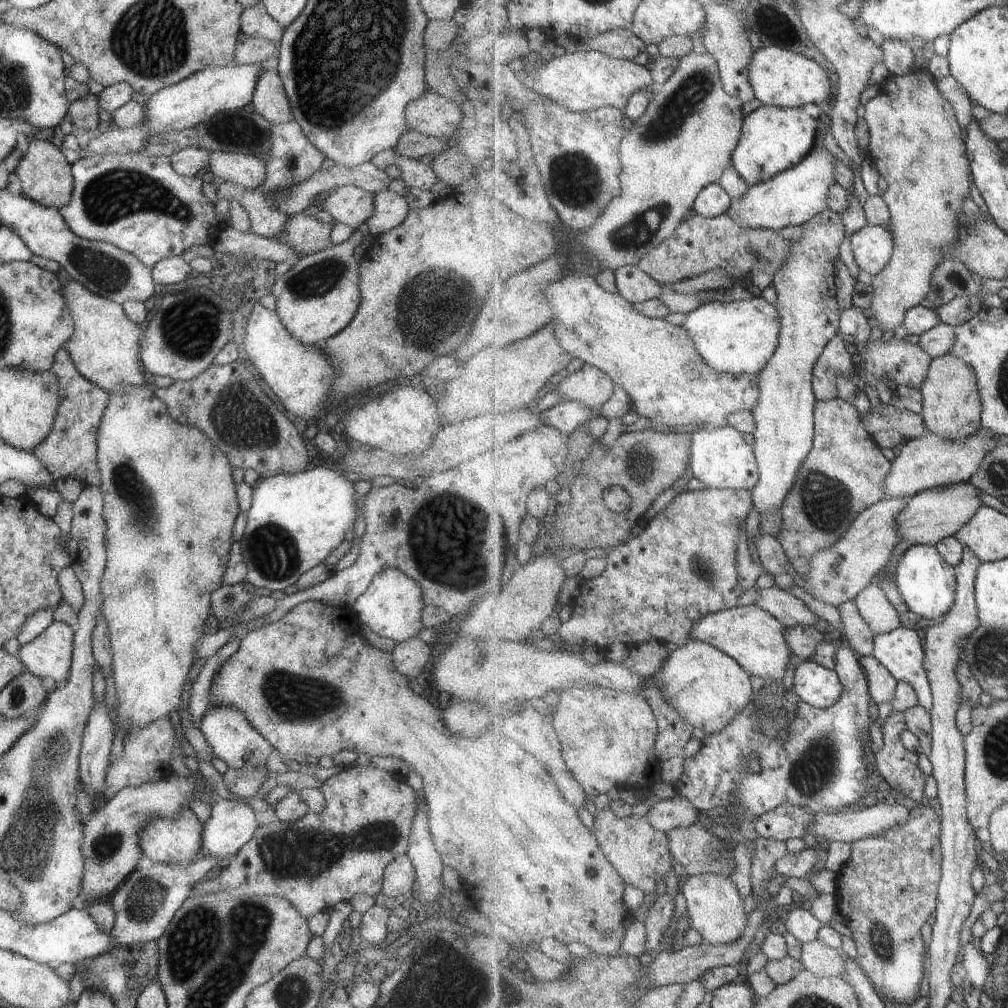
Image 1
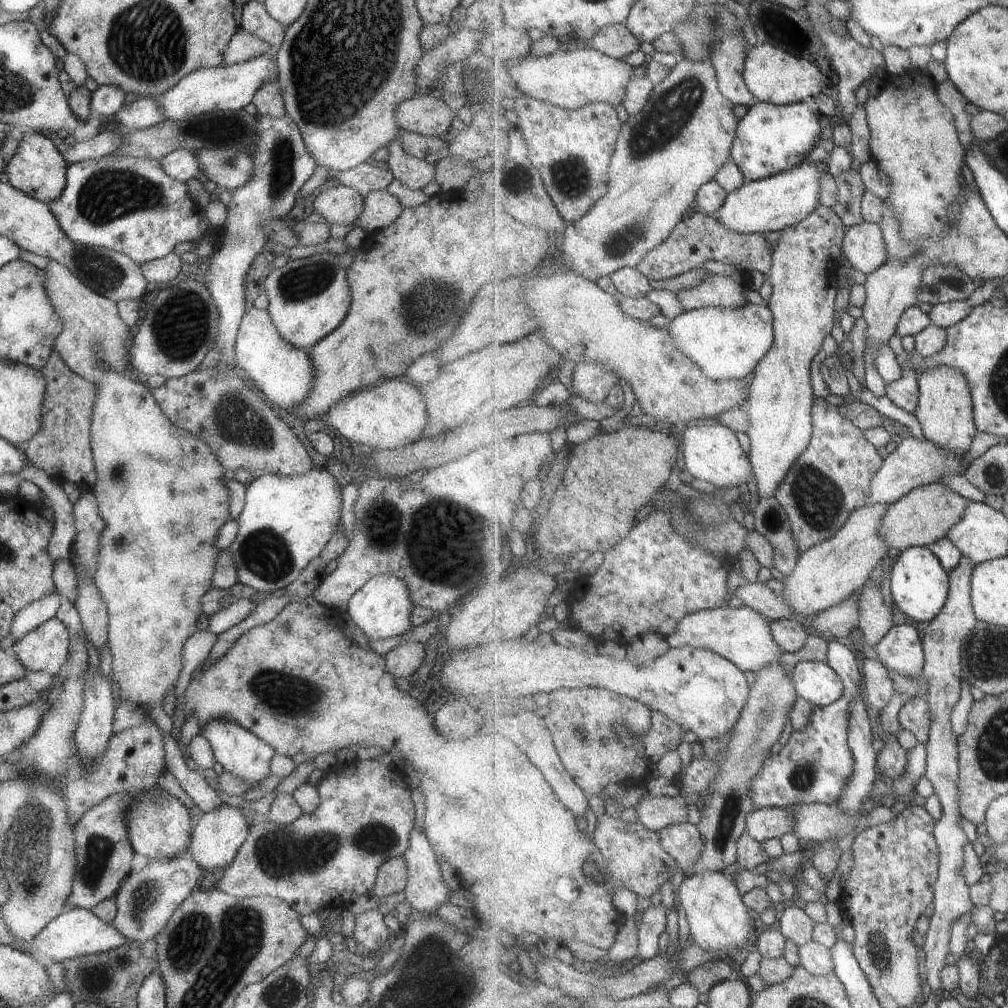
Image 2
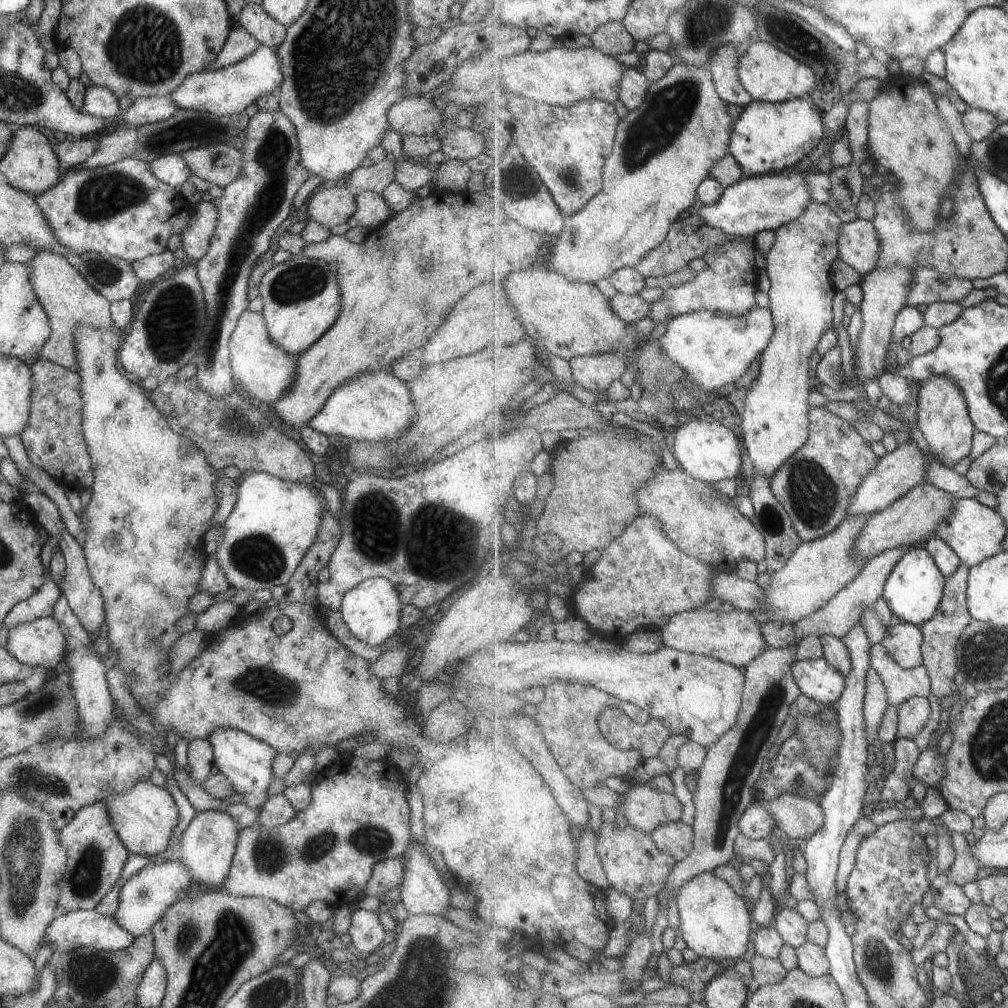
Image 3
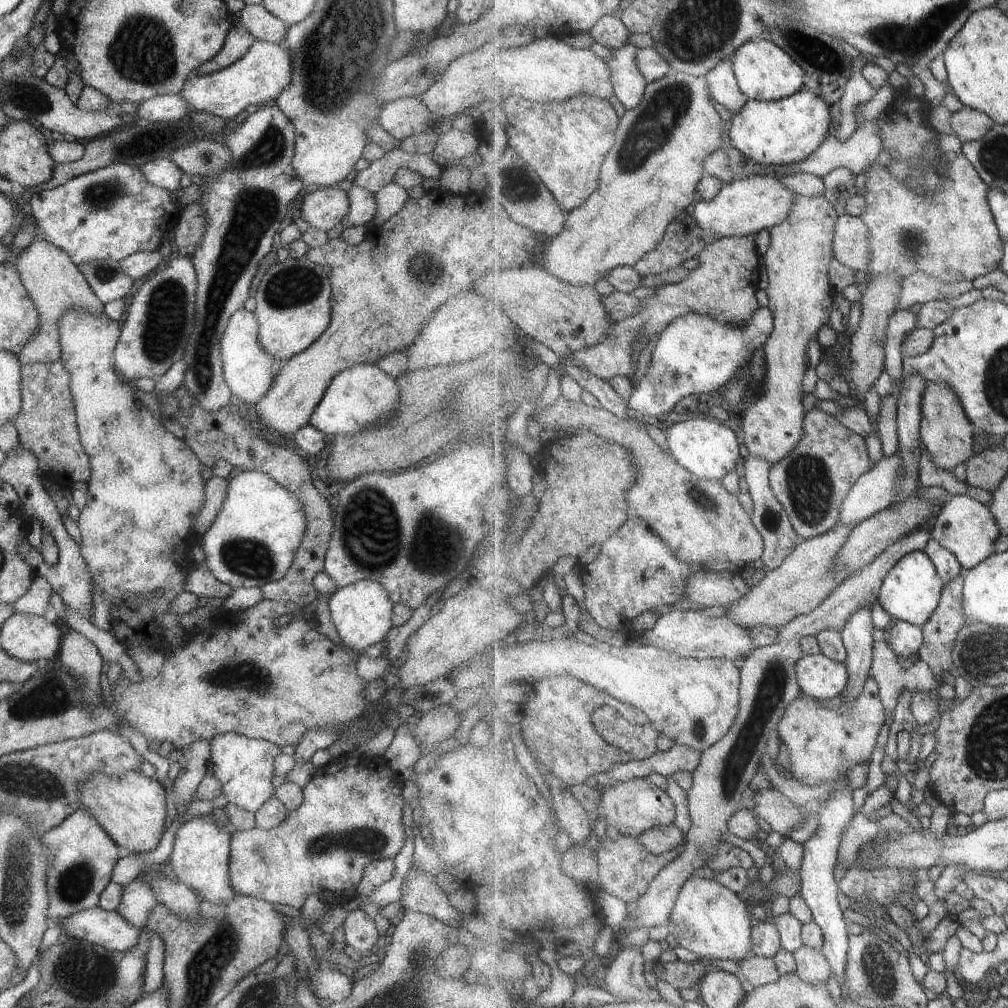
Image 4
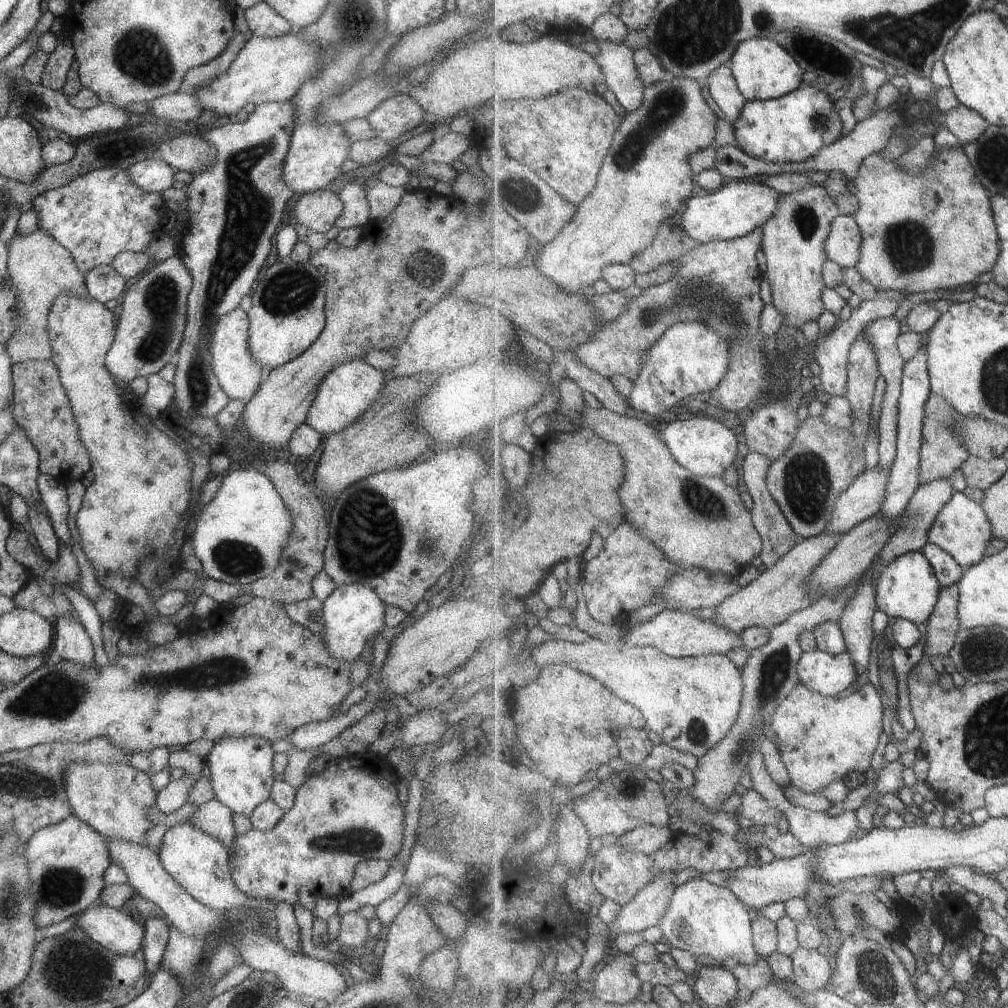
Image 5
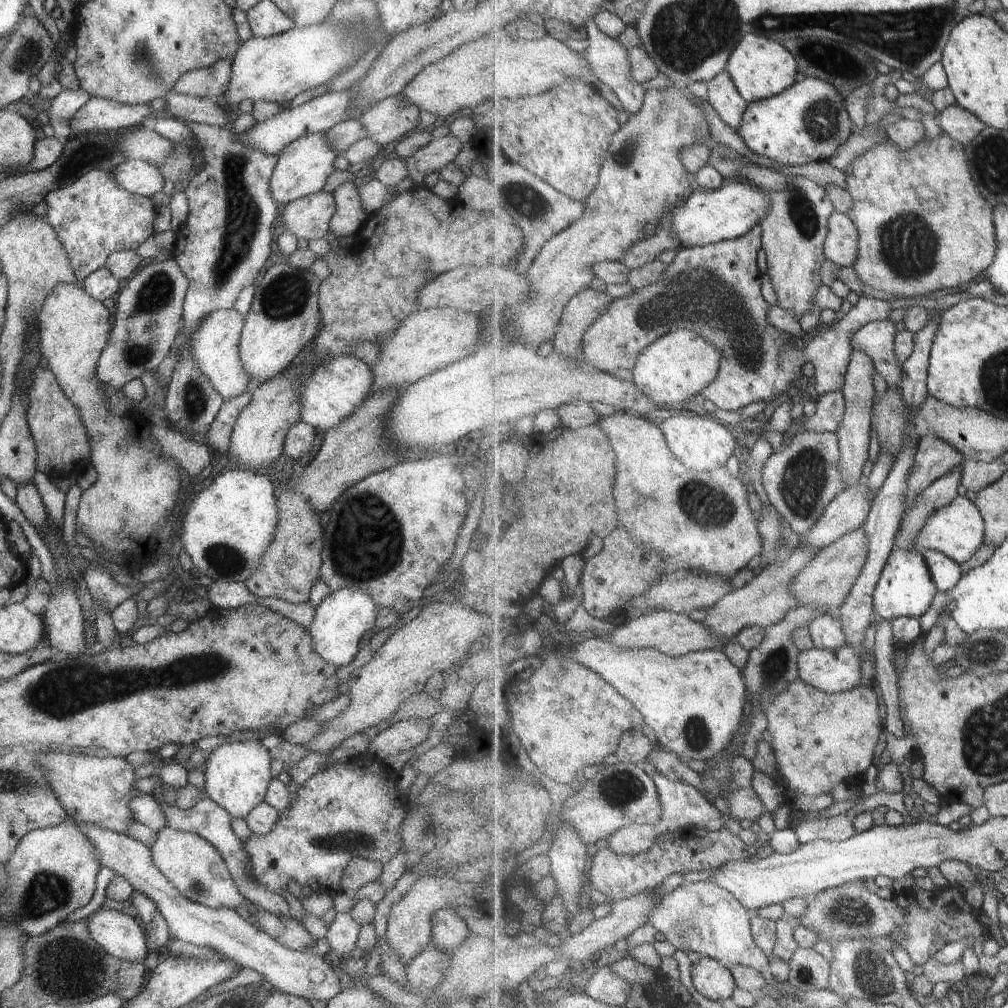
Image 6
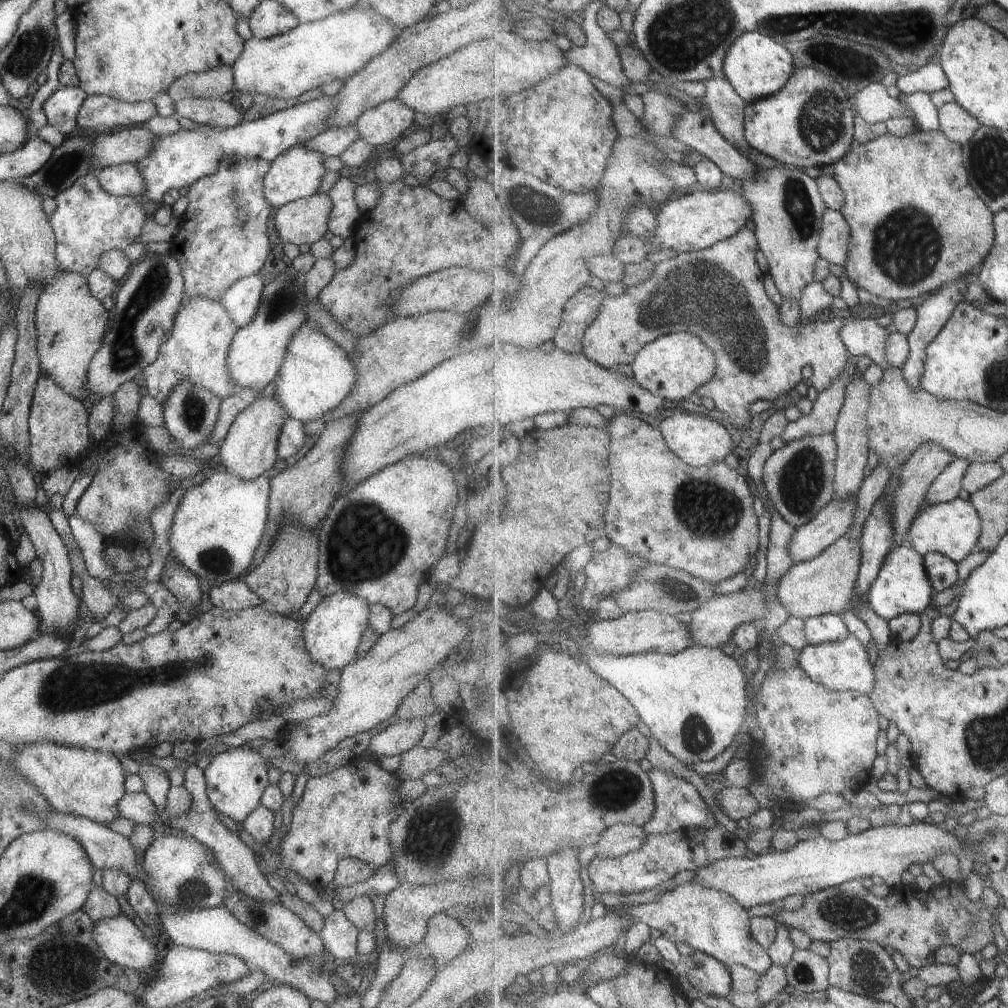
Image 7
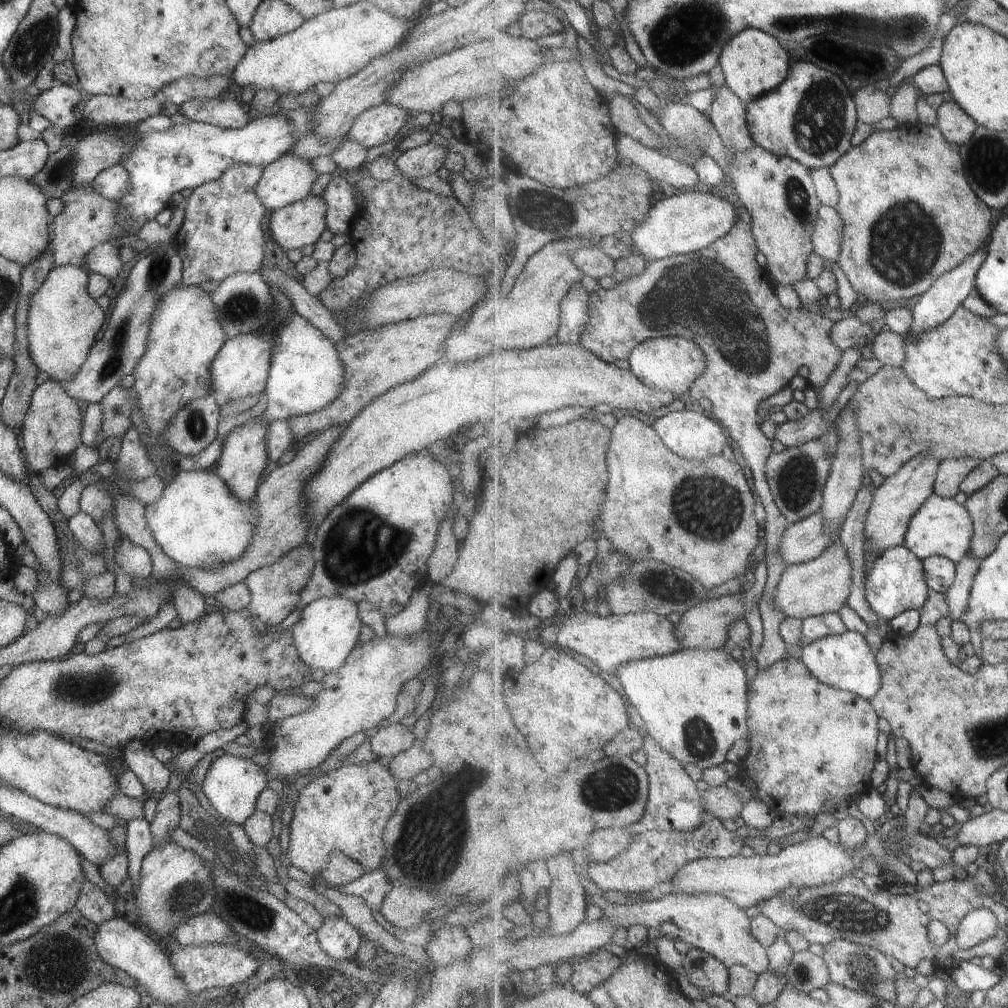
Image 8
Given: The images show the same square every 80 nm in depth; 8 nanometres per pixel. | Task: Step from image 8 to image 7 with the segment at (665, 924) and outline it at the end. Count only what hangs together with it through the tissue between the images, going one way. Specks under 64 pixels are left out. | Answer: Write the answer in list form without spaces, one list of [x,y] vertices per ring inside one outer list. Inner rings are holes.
[[[693,880],[667,890],[658,902],[632,907],[623,905],[623,908],[629,910],[629,918],[633,918],[636,923],[646,923],[650,928],[659,930],[663,936],[705,952],[727,968],[742,965],[763,975],[773,967],[768,951],[752,936],[749,912],[725,892],[705,888]]]

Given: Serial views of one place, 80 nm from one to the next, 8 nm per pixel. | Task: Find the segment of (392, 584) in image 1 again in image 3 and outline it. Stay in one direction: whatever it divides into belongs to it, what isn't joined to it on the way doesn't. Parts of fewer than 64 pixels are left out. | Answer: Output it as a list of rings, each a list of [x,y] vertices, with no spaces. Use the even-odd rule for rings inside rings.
[[[371,577],[345,592],[337,611],[347,630],[355,638],[375,647],[391,638],[401,628],[399,613],[402,606],[399,593],[391,581],[383,577]]]

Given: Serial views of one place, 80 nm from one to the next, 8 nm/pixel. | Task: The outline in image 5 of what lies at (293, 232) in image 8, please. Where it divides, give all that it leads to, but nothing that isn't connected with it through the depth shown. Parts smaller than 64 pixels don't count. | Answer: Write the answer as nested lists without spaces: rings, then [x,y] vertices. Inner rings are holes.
[[[328,188],[304,193],[293,206],[297,223],[303,224],[308,231],[325,234],[341,214],[342,202],[338,191]]]

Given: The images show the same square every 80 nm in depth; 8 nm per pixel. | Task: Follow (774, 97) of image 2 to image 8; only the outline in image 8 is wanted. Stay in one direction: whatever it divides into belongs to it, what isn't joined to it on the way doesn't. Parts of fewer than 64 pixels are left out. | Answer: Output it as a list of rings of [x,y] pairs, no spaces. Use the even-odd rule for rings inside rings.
[[[747,28],[733,36],[731,41],[721,52],[720,65],[724,73],[726,84],[747,105],[753,100],[777,90],[789,77],[792,66],[790,56],[779,40],[764,31]]]

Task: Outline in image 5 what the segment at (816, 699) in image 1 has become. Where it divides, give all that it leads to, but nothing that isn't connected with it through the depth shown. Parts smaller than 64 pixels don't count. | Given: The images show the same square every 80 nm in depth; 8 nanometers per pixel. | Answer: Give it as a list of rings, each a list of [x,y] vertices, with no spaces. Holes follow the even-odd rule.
[[[817,649],[804,653],[798,666],[798,679],[809,690],[826,697],[839,697],[857,680],[858,672],[847,651],[832,655]]]

